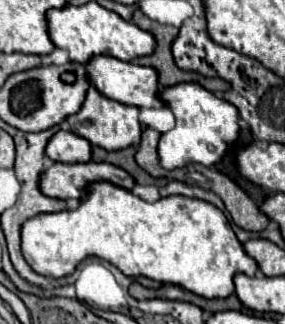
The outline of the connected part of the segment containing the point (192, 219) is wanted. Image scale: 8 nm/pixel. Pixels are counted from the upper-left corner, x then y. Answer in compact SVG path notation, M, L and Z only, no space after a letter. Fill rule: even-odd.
M109 181L89 183L87 193L85 197L81 197L77 209L39 213L27 219L21 225L21 253L29 267L43 277L67 277L87 257L99 257L115 265L127 277L147 277L165 285L179 285L195 295L209 299L231 295L235 273L245 273L249 277L257 273L257 263L243 251L227 217L215 205L183 195L169 195L149 203L133 195L129 189L123 189Z

